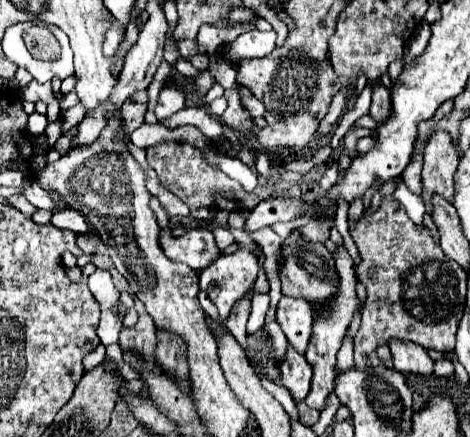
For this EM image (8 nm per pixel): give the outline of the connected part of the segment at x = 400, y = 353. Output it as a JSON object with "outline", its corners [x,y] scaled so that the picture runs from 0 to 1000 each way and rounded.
{"outline":[[[826,780],[834,803],[838,840],[851,854],[894,854],[919,858],[919,822],[906,812],[906,799],[877,780]]]}

